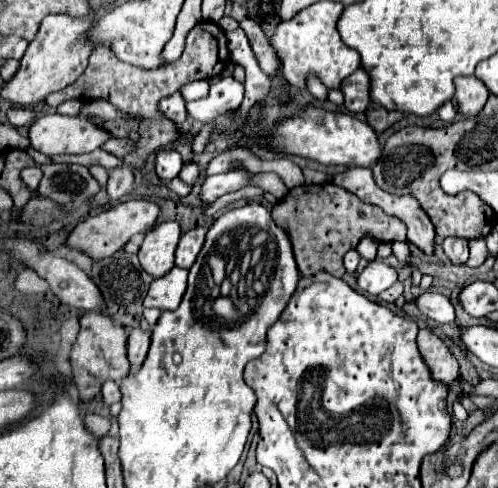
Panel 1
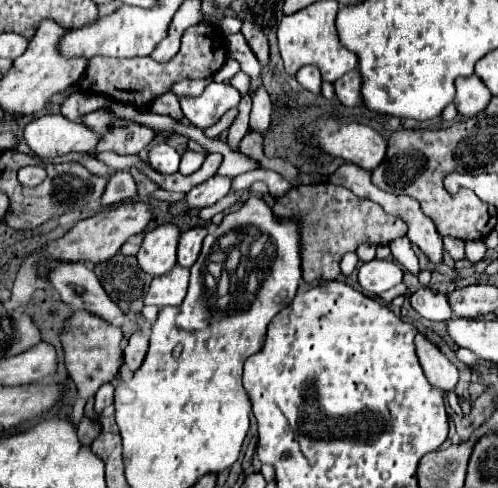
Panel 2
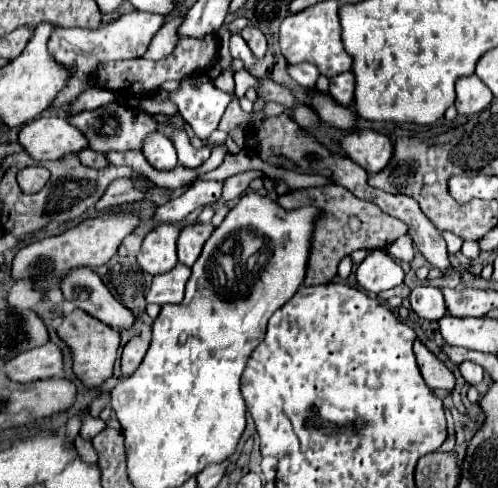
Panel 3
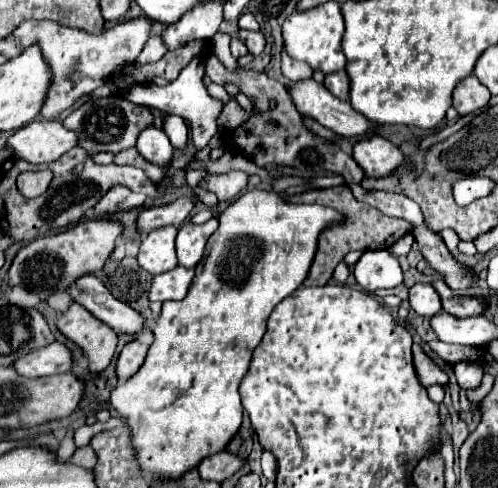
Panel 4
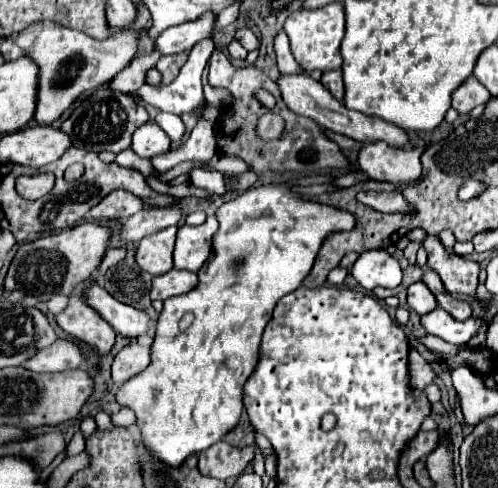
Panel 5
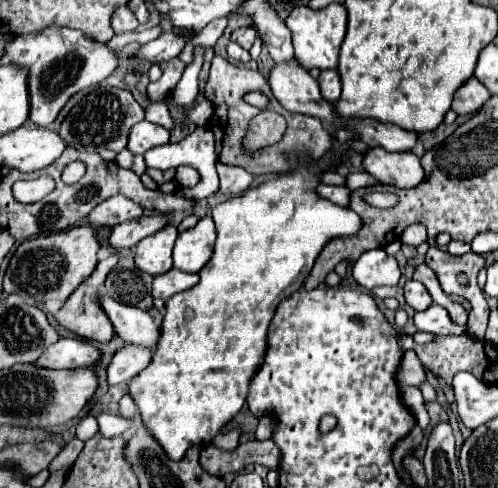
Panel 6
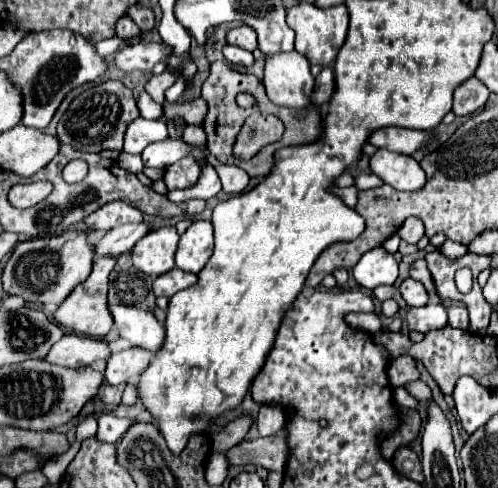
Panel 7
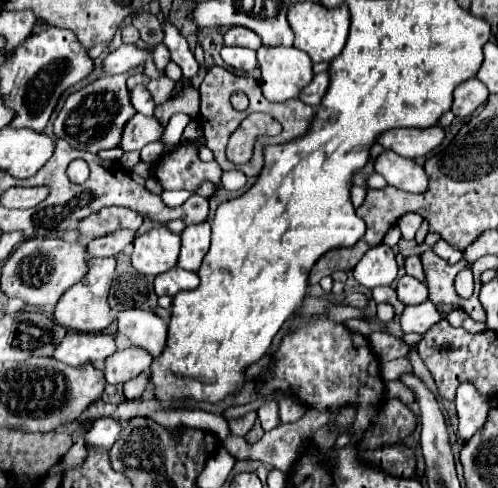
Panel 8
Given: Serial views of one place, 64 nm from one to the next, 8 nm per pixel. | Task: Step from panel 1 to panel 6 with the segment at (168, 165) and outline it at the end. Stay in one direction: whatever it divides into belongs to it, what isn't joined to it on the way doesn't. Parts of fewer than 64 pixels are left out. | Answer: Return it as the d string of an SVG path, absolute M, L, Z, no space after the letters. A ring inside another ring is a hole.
M148 120L138 122L128 138L128 150L134 154L144 154L148 152L148 148L156 148L160 144L168 144L170 140L170 132L164 130L158 124L152 124Z

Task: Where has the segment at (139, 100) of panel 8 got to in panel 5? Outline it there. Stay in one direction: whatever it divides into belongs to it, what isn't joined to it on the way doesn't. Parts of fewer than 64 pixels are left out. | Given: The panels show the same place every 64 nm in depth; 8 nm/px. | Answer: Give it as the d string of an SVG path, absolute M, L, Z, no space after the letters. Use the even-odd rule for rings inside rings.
M160 112L156 116L156 124L170 136L170 140L178 142L182 136L184 136L184 122L180 120L180 116L176 114L166 114L166 112Z

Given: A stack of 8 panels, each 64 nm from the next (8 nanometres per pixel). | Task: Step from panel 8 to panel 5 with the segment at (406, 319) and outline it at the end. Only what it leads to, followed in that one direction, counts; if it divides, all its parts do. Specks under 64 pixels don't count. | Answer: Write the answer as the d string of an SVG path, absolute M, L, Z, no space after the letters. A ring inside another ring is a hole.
M436 308L434 312L428 312L422 316L422 326L432 334L442 338L444 342L450 344L468 344L472 336L478 334L482 328L480 318L468 318L468 320L454 320L446 310Z

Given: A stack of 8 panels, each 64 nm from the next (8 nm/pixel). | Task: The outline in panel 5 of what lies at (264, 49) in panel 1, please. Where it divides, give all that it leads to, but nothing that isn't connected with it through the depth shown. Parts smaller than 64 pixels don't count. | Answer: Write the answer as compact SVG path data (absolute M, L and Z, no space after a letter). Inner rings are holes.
M240 28L240 30L236 32L236 40L238 40L246 50L258 50L258 48L260 48L260 38L258 38L254 32L250 32L248 28Z

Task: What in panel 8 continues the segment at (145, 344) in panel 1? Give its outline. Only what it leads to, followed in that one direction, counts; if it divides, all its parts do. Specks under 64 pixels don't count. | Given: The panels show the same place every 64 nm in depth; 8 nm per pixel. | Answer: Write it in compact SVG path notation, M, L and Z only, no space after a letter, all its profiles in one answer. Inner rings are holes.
M136 346L114 352L110 358L106 358L104 376L108 384L124 384L130 378L136 378L138 374L146 372L152 364L152 356L146 350L140 350Z

